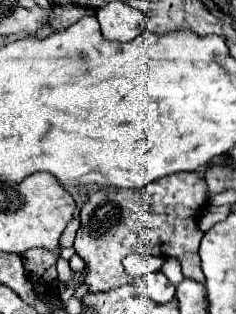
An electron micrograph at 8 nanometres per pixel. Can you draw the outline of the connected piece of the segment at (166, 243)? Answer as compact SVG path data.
M176 173L170 177L162 177L160 181L152 181L142 189L102 189L88 197L84 207L80 209L80 229L76 233L74 249L76 253L86 261L86 267L90 269L84 283L90 285L90 291L108 291L126 283L132 283L134 277L130 277L124 267L122 259L128 253L150 253L154 257L178 257L182 261L184 277L196 279L204 285L204 273L200 269L200 257L198 257L198 245L202 239L202 231L198 229L198 213L202 203L206 203L206 181L198 177L198 173Z

